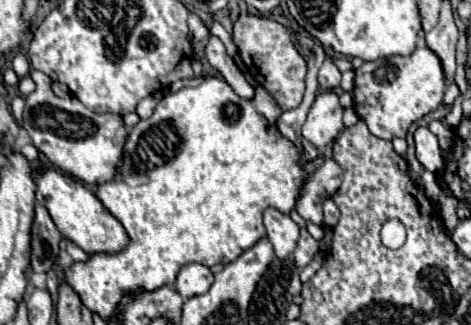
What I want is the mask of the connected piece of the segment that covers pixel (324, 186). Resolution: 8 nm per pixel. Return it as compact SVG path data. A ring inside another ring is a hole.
M329 158L324 162L315 174L305 182L301 196L297 200L297 212L307 222L313 222L317 226L323 226L323 202L327 198L333 198L341 186L341 168Z

